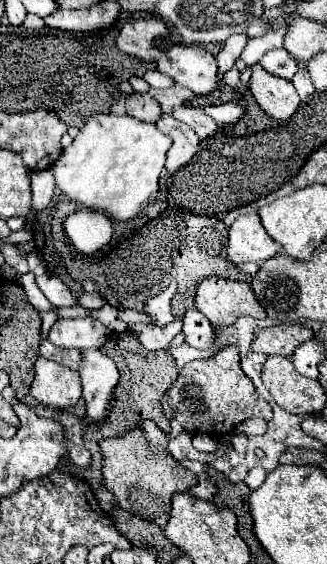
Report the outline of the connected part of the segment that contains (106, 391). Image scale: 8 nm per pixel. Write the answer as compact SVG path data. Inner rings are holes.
M82 350L82 364L78 374L82 386L86 388L86 420L102 422L108 416L108 402L112 398L112 390L120 380L118 368L100 350Z

